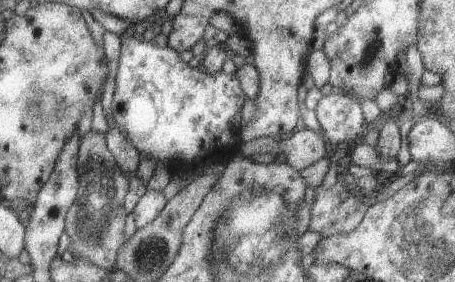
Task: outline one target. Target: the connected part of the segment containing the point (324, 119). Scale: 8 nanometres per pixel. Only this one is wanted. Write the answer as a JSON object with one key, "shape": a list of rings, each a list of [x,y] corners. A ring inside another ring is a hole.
{"shape":[[[339,91],[323,96],[314,111],[333,152],[341,147],[351,149],[366,123],[358,100]]]}

